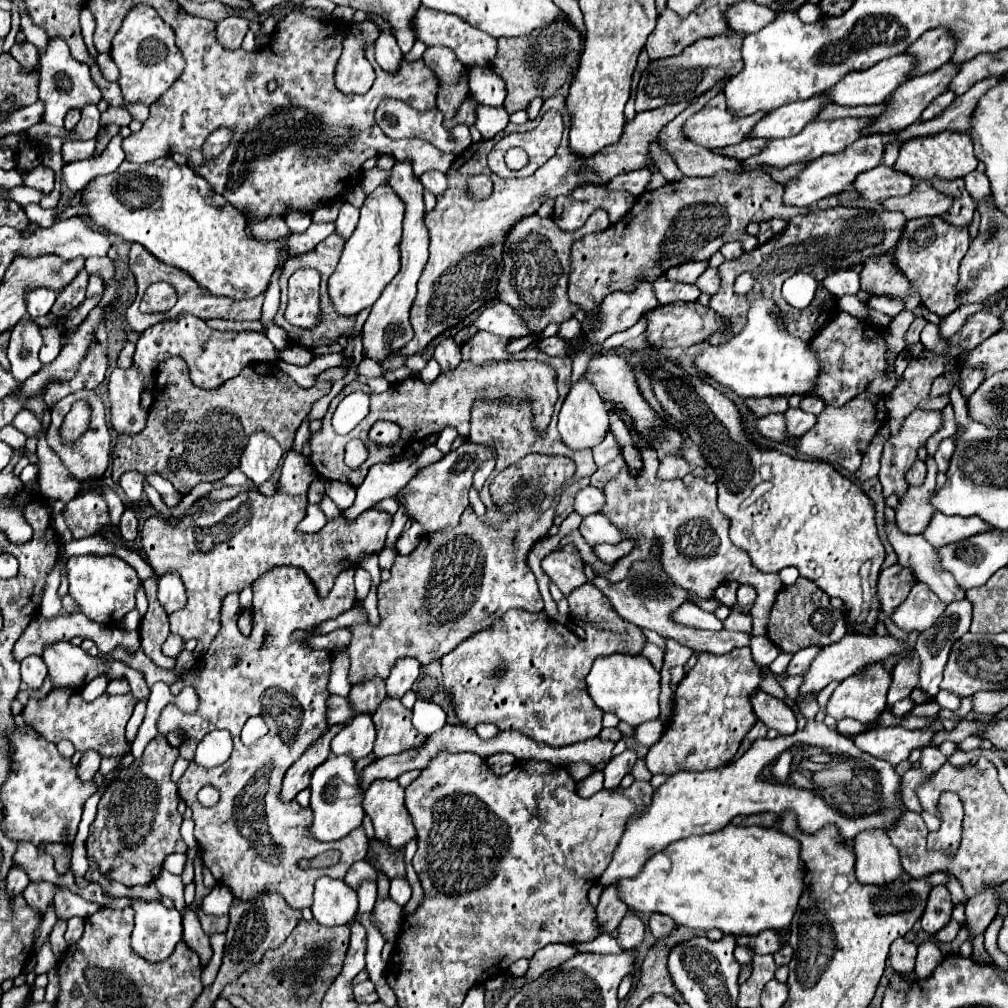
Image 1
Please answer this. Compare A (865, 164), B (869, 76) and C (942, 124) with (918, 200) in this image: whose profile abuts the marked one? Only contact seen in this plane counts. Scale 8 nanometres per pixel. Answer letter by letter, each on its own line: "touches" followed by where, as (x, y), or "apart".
A: apart
B: apart
C: apart

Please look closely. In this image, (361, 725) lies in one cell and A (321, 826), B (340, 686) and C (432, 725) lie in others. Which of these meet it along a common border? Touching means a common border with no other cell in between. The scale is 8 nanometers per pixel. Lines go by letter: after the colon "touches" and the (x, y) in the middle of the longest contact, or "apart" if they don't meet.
A: touches (343, 754)
B: apart
C: apart

